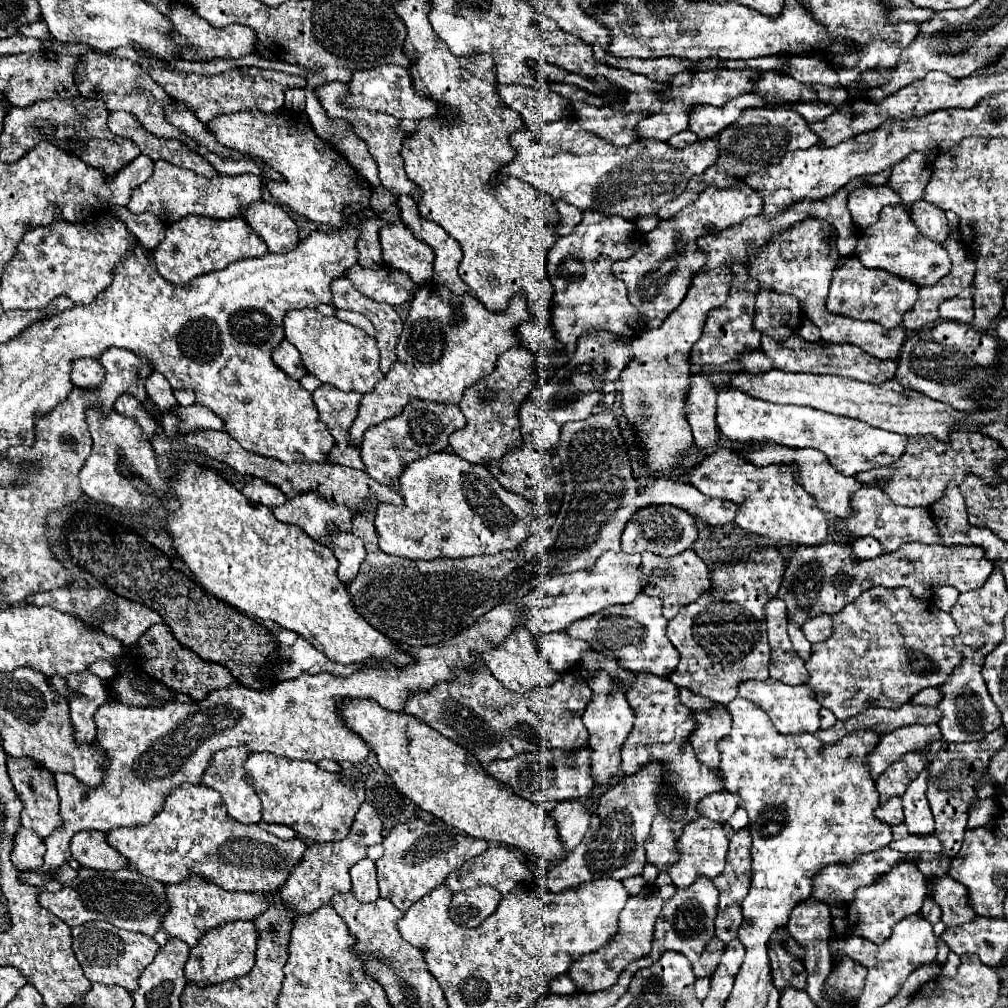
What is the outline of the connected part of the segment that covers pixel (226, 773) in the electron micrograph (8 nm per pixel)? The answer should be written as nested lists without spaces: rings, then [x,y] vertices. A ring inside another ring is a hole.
[[[230,748],[226,752],[218,752],[212,760],[212,764],[208,766],[204,778],[202,778],[202,784],[214,788],[220,792],[224,804],[226,804],[226,810],[228,814],[242,822],[242,824],[258,824],[262,820],[262,804],[260,804],[260,798],[256,796],[254,788],[244,780],[244,762],[248,758],[248,750],[246,748]]]

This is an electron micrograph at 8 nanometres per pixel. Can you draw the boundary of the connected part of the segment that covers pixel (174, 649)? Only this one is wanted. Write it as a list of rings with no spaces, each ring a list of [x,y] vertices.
[[[166,624],[150,626],[142,634],[142,638],[128,648],[128,656],[148,676],[152,676],[154,680],[162,680],[166,686],[178,692],[186,692],[186,696],[190,696],[196,702],[204,700],[206,694],[212,690],[228,688],[230,684],[234,684],[234,676],[230,676],[228,668],[222,668],[222,664],[210,664],[202,660],[196,652],[190,652],[190,648],[182,648],[182,644],[178,644],[178,640],[170,634]]]

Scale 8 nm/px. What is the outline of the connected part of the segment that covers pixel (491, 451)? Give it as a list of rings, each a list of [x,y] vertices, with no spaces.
[[[510,348],[498,358],[490,376],[478,380],[464,392],[458,406],[466,418],[466,426],[450,436],[450,446],[458,456],[472,464],[484,464],[488,460],[498,460],[510,448],[522,442],[518,428],[518,406],[522,406],[522,400],[526,400],[526,396],[538,386],[536,358],[538,354],[528,352],[528,348]]]

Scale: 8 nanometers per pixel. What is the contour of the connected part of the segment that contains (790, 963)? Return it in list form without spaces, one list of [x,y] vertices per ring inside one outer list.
[[[768,944],[768,958],[772,970],[772,982],[778,990],[784,986],[806,988],[806,970],[804,964],[792,956],[784,944]]]

